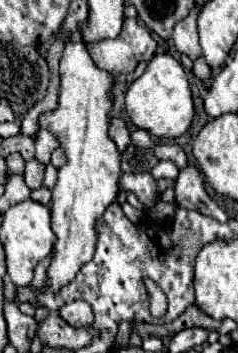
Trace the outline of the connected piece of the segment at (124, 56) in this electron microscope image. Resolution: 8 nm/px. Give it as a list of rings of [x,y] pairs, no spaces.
[[[126,18],[118,38],[88,44],[88,52],[98,68],[108,72],[134,72],[138,62],[148,62],[156,54],[156,42],[136,18]]]

